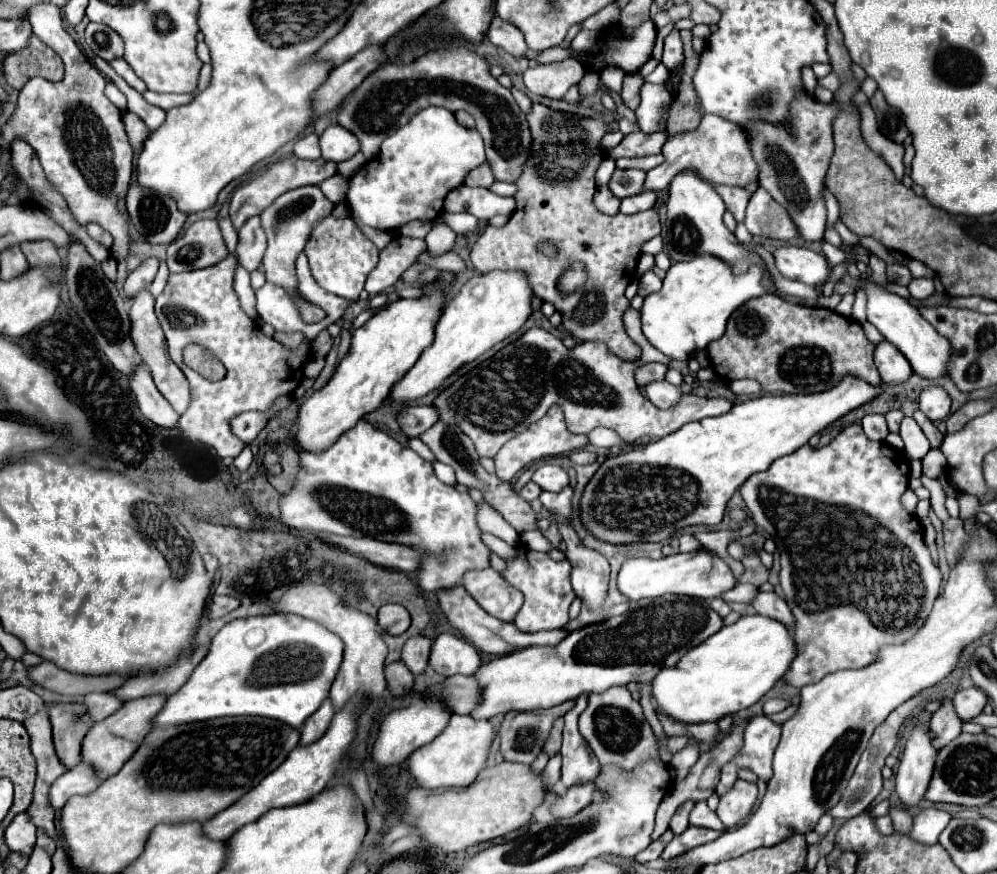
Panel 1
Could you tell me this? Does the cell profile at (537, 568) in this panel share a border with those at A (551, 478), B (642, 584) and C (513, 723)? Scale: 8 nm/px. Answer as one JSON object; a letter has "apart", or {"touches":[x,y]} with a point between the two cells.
{"A":"apart","B":"apart","C":"apart"}

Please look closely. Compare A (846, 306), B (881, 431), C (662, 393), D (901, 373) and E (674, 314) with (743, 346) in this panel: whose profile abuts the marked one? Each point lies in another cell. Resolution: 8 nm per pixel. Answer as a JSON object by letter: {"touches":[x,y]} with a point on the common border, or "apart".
{"A":{"touches":[841,315]},"B":"apart","C":"apart","D":{"touches":[876,366]},"E":{"touches":[730,316]}}

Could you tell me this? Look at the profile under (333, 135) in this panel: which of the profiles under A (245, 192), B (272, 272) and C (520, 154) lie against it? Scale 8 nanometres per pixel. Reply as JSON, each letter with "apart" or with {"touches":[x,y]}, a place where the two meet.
{"A":{"touches":[328,159]},"B":"apart","C":{"touches":[352,133]}}

